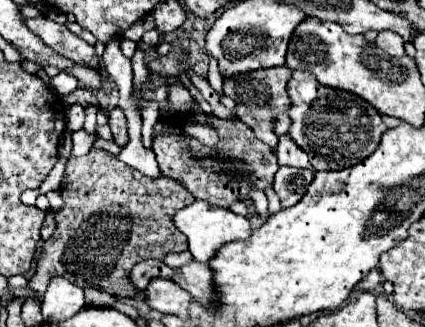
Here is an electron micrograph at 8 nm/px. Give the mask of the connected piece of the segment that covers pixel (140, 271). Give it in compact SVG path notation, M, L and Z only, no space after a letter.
M146 260L136 264L128 278L136 290L146 290L152 278L170 278L170 276L172 276L172 270L162 260Z

